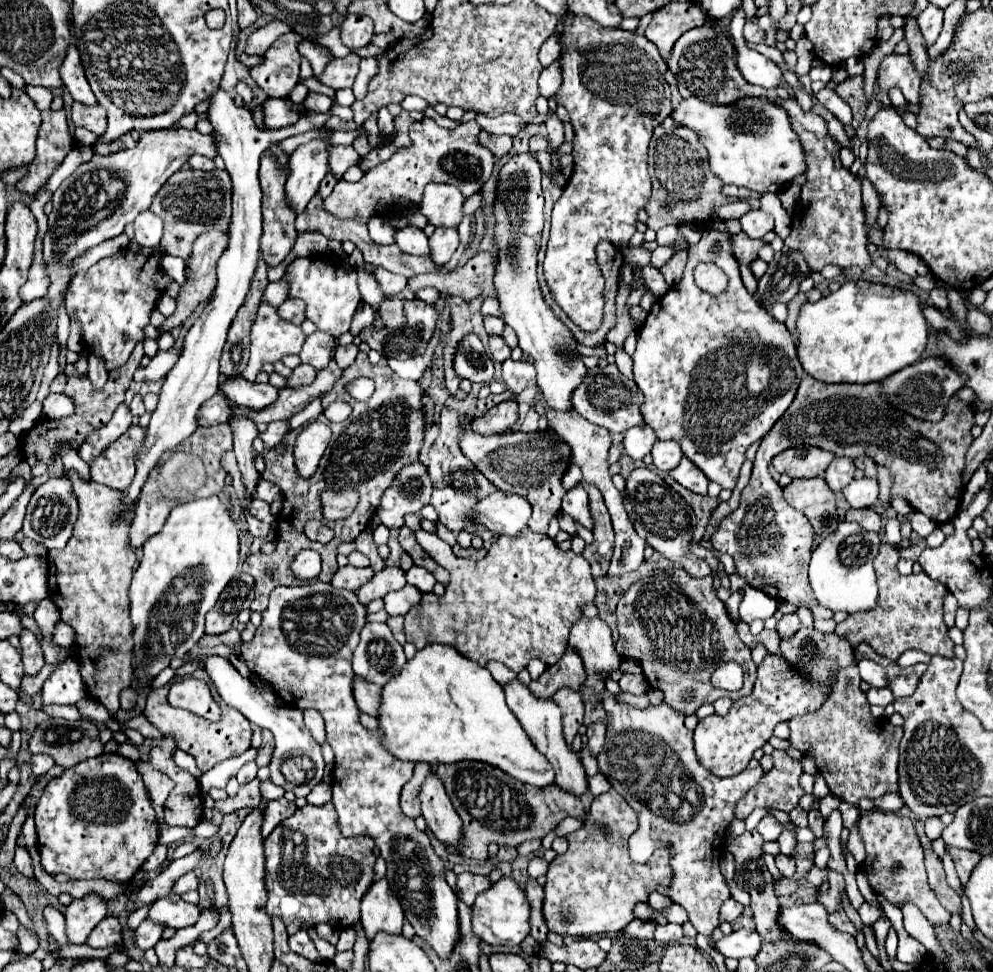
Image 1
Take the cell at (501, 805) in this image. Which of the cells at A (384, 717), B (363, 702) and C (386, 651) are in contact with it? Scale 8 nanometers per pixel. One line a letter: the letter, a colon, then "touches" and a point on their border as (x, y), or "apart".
A: touches (498, 767)
B: apart
C: apart

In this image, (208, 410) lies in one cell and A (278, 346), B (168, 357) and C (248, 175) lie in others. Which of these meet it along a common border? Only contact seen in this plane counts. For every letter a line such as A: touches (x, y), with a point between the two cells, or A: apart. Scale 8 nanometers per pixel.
A: apart
B: apart
C: touches (202, 406)

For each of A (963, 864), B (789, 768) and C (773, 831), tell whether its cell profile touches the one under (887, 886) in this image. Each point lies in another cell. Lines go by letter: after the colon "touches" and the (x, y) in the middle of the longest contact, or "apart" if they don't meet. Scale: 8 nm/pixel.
A: apart
B: apart
C: apart

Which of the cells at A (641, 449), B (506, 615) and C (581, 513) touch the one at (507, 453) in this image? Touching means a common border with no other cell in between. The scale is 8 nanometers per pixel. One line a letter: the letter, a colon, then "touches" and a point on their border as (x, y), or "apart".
A: apart
B: touches (536, 531)
C: touches (561, 500)

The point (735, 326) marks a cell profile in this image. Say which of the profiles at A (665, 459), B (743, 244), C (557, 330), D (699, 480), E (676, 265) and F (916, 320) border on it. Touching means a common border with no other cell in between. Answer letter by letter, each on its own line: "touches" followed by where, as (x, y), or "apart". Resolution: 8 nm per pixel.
A: touches (674, 441)
B: touches (733, 251)
C: apart
D: touches (697, 467)
E: touches (683, 270)
F: touches (796, 355)

